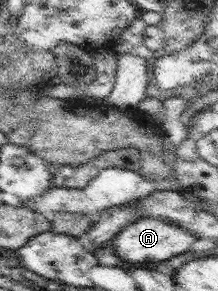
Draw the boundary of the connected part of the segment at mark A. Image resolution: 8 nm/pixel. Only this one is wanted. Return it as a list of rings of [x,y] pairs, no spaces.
[[[152,216],[140,217],[124,226],[121,232],[113,238],[114,256],[128,260],[128,262],[134,262],[134,264],[144,264],[148,260],[162,262],[162,260],[169,260],[174,254],[189,251],[196,239],[193,234],[188,233],[178,224],[172,224],[167,220],[160,220]]]

